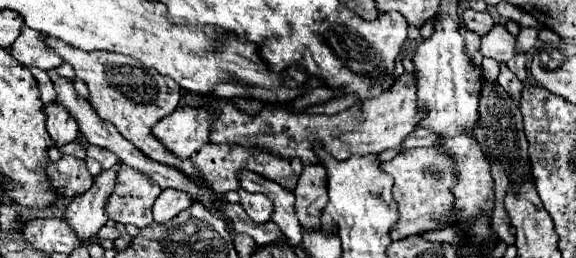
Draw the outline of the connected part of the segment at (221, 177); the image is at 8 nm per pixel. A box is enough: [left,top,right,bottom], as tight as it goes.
[192,143,302,195]

